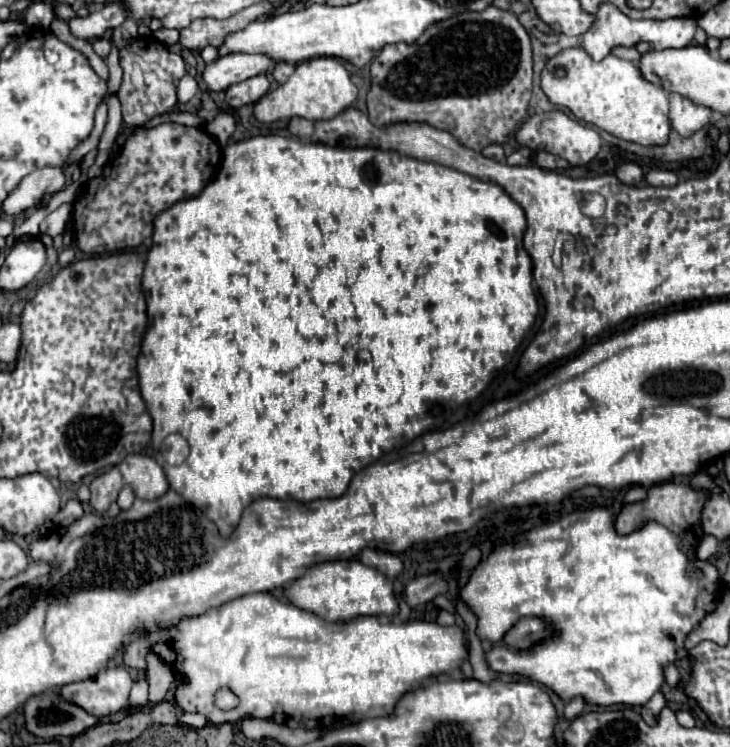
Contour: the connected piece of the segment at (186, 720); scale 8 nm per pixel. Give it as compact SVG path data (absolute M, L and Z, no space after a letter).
M182 713L178 717L178 723L184 723L184 725L194 727L194 729L202 729L202 727L208 725L208 719L204 715L200 715L200 713Z

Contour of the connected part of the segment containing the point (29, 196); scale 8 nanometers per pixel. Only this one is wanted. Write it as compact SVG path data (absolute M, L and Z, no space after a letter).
M42 167L26 175L20 185L2 203L2 213L16 215L40 203L40 199L50 197L64 189L66 171L64 167Z

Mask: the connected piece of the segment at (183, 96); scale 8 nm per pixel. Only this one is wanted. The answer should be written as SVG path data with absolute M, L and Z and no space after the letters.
M184 75L184 77L180 79L180 83L178 83L178 91L176 91L176 95L178 95L178 103L188 103L188 101L194 97L196 89L198 89L198 83L196 83L190 75Z

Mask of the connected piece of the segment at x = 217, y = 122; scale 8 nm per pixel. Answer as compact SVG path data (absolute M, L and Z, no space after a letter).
M221 112L210 124L208 124L208 132L217 139L220 147L225 148L228 139L235 131L232 115Z

